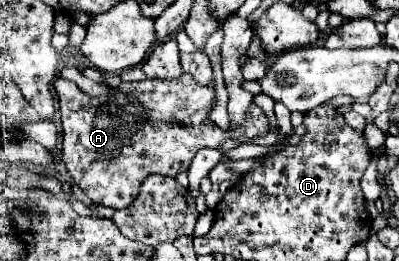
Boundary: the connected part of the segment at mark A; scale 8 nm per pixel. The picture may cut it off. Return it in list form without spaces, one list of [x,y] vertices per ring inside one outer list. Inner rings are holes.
[[[182,74],[176,80],[122,82],[116,98],[114,94],[92,98],[84,94],[76,82],[62,78],[54,82],[54,88],[60,100],[64,128],[62,162],[74,184],[94,204],[114,210],[130,206],[138,194],[138,186],[148,174],[158,172],[164,176],[176,176],[176,172],[190,166],[194,154],[204,146],[220,148],[226,138],[246,142],[268,132],[268,120],[254,104],[250,108],[250,118],[242,126],[230,124],[228,132],[218,128],[208,118],[210,102],[214,98],[212,86],[202,88],[190,78],[190,74]],[[142,116],[146,116],[146,130]]]

